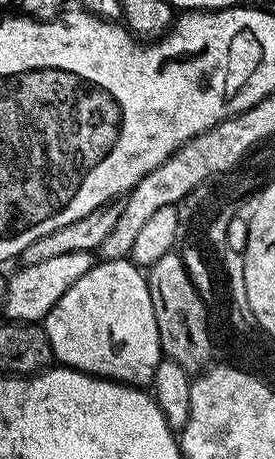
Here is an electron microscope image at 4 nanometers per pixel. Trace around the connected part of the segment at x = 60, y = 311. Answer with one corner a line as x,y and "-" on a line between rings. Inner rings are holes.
99,260
64,295
60,303
52,307
44,328
48,343
54,352
54,361
68,369
79,369
94,377
106,377
109,381
121,381
123,385
146,387
156,375
156,367
164,359
160,331
156,327
156,311
152,311
152,295
147,274
133,260

